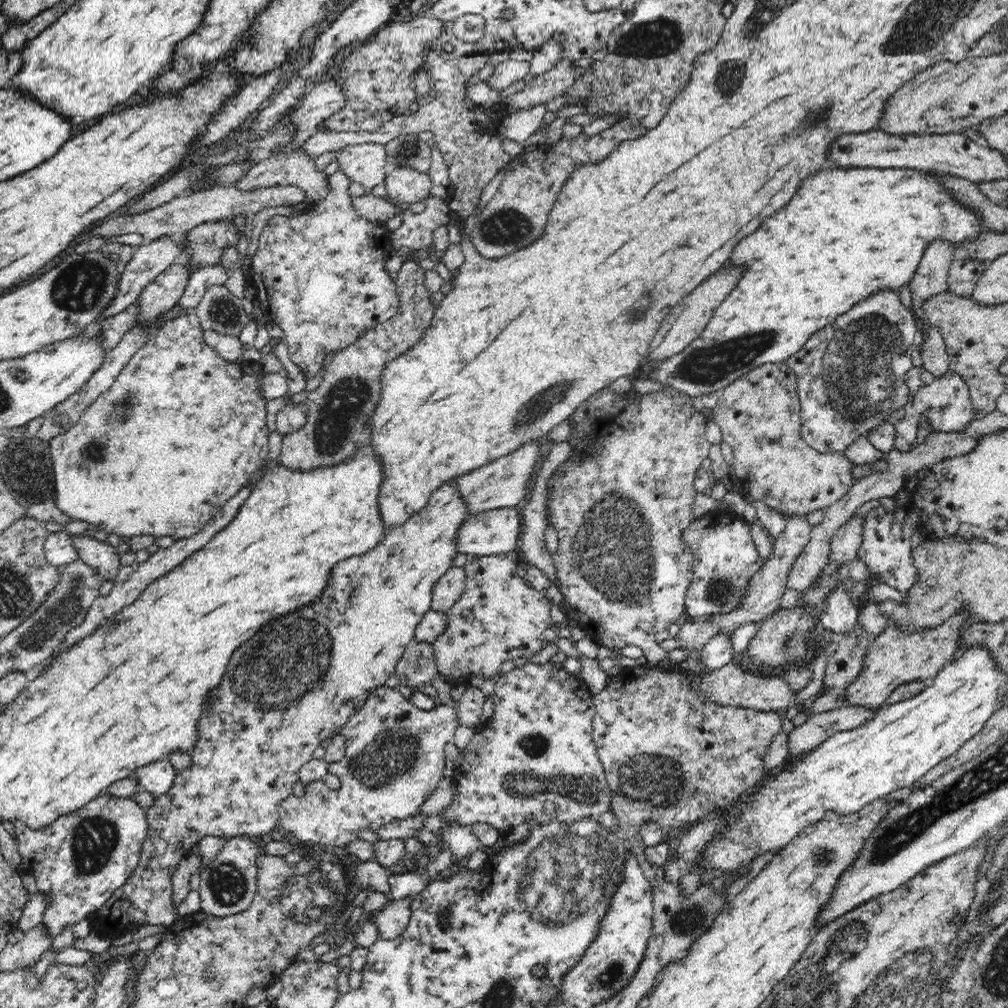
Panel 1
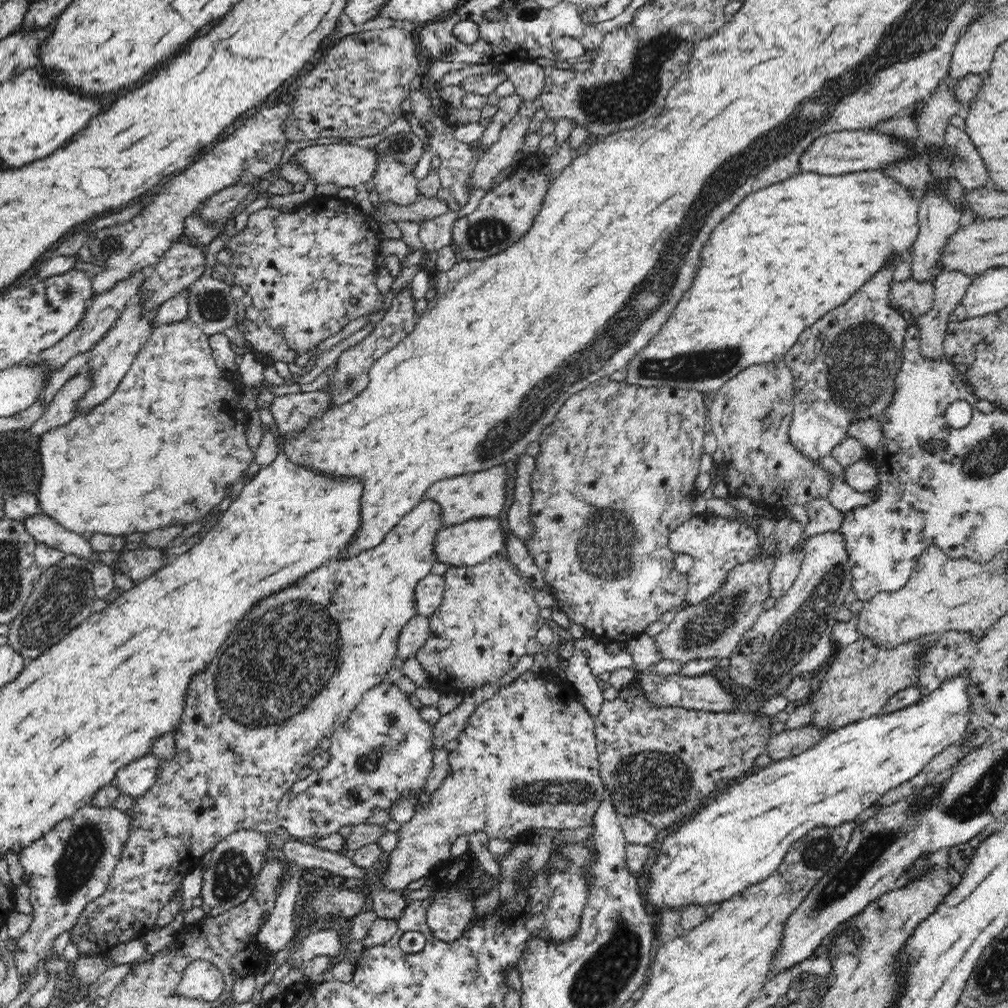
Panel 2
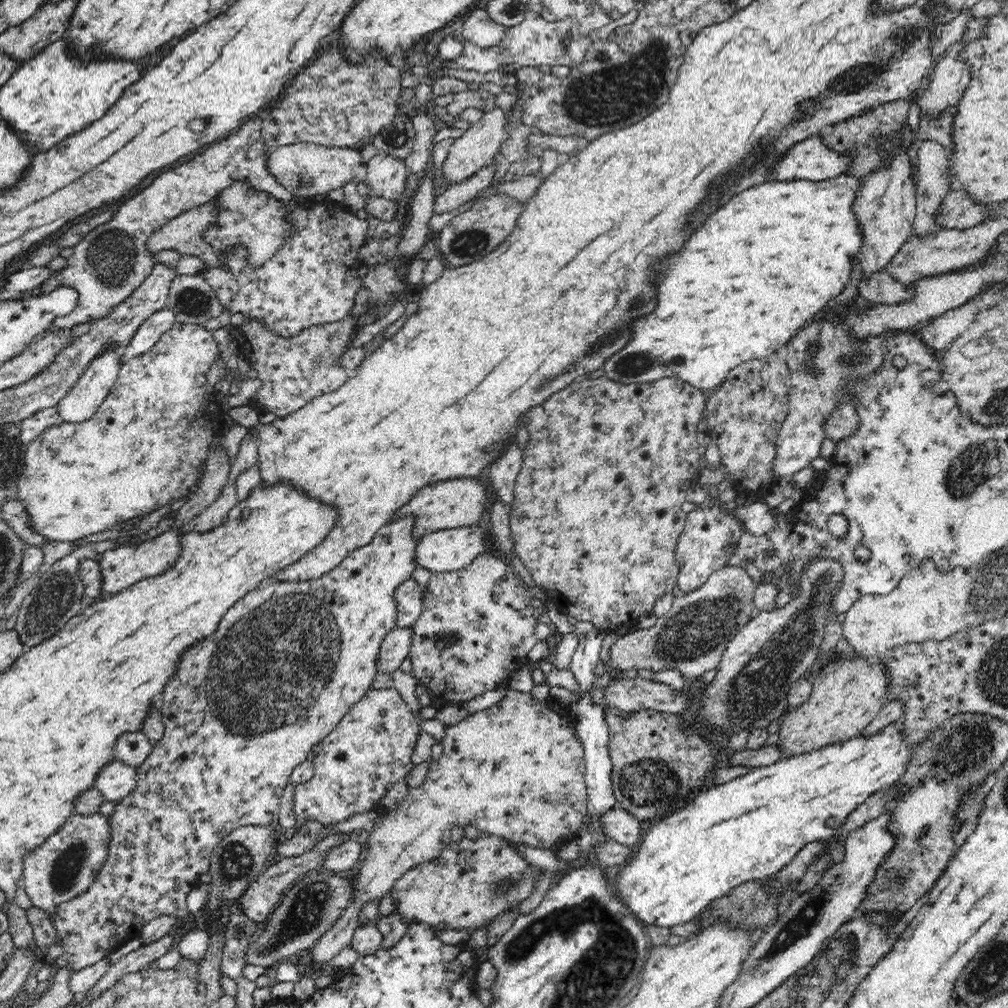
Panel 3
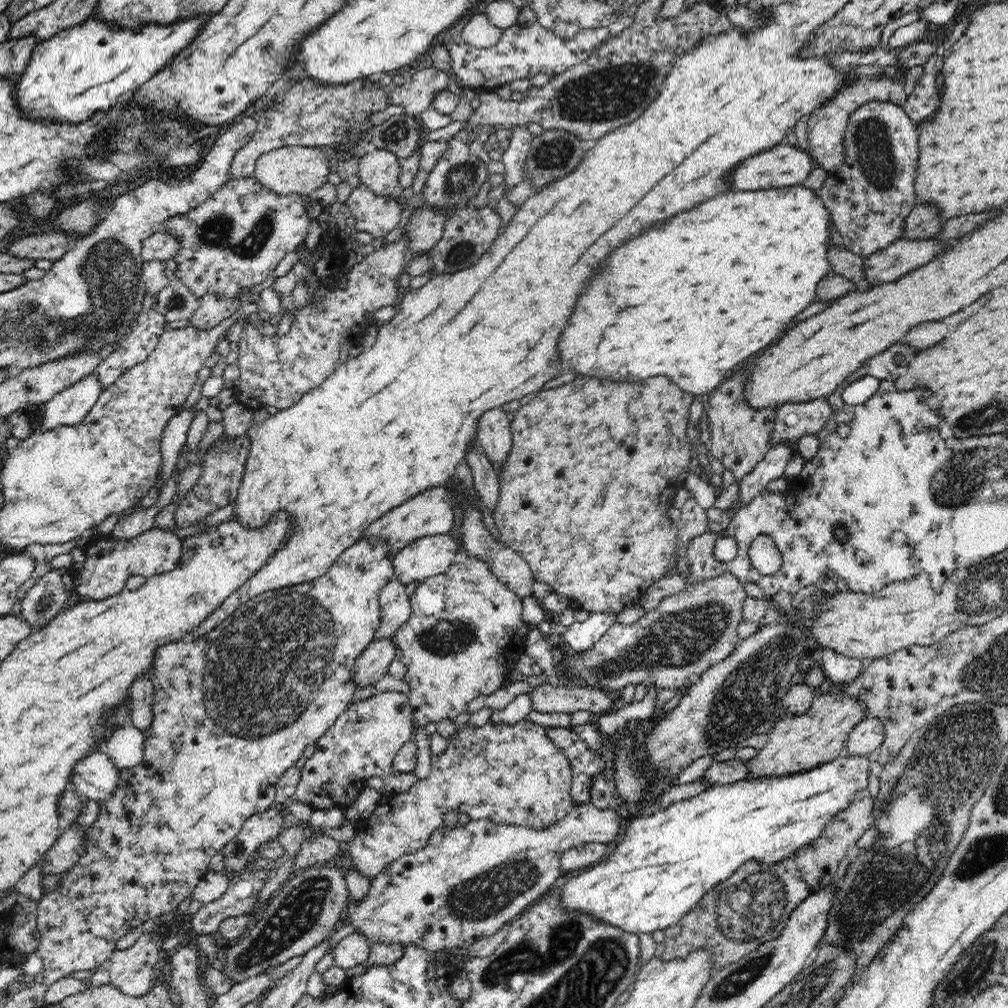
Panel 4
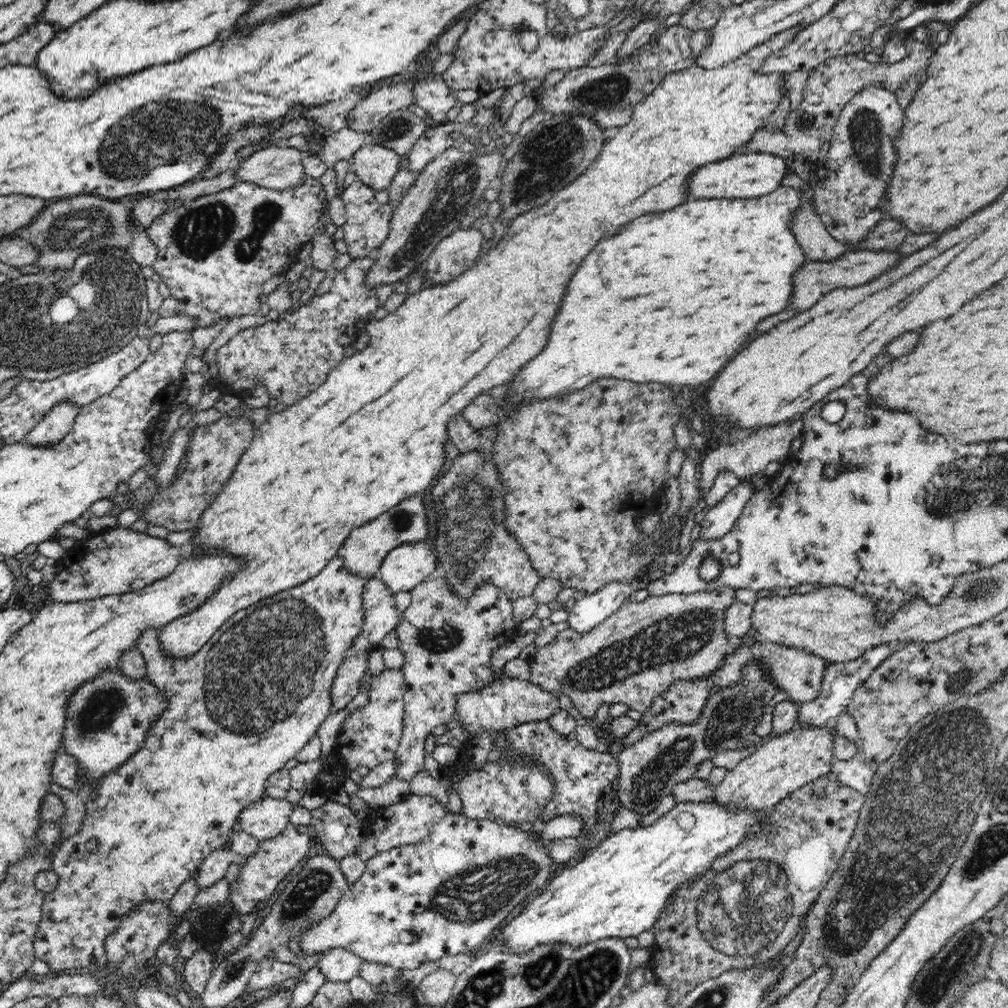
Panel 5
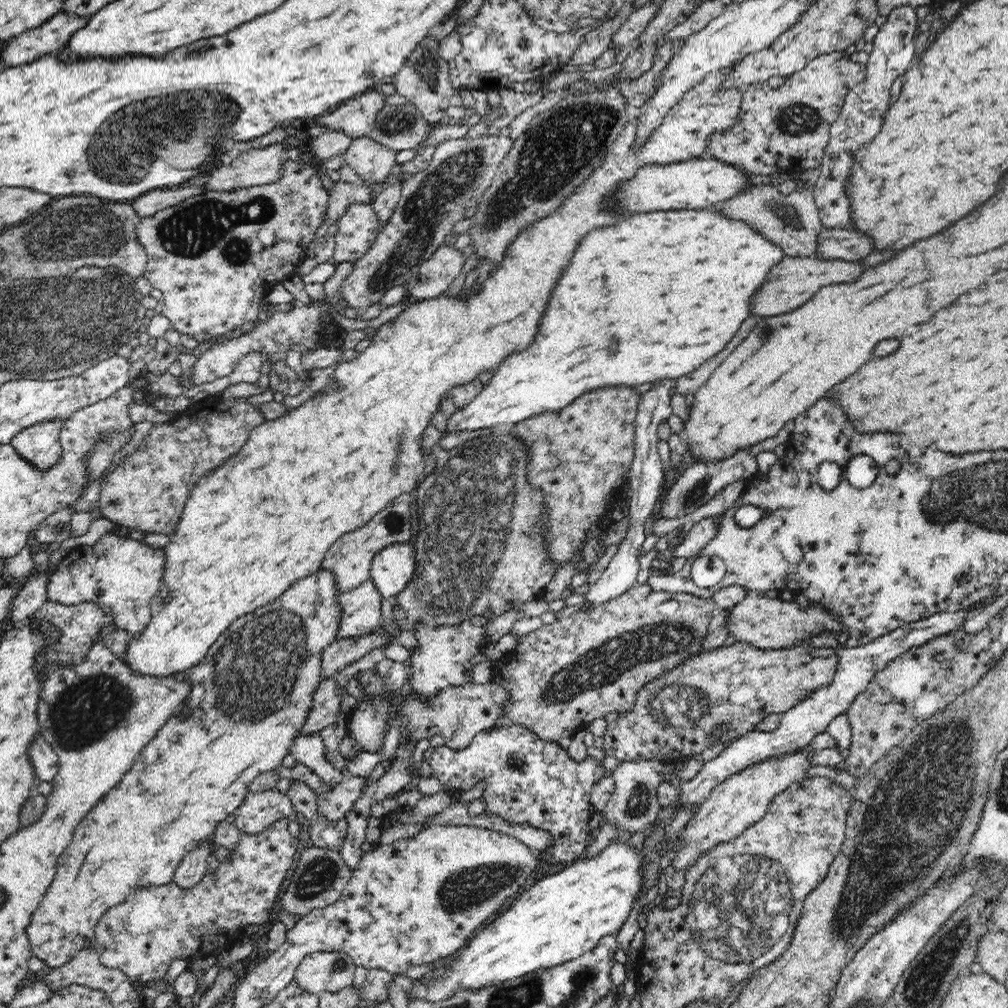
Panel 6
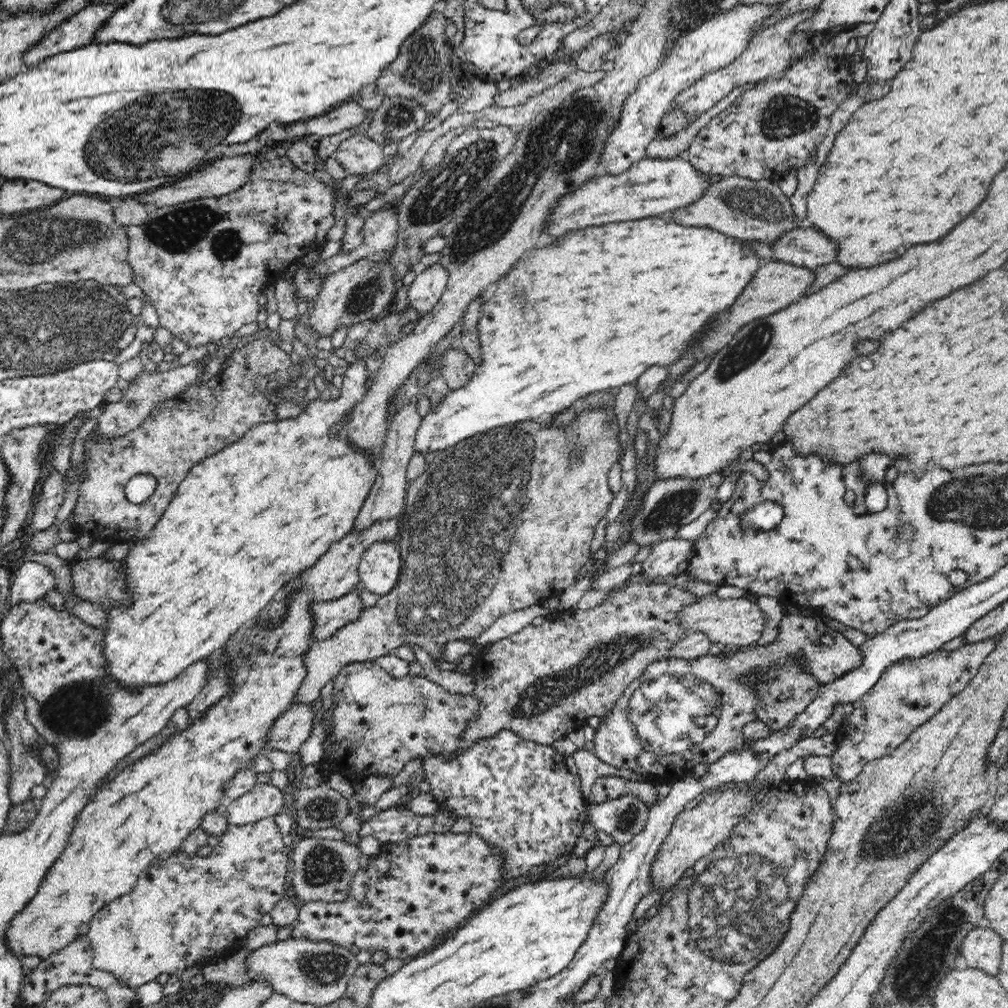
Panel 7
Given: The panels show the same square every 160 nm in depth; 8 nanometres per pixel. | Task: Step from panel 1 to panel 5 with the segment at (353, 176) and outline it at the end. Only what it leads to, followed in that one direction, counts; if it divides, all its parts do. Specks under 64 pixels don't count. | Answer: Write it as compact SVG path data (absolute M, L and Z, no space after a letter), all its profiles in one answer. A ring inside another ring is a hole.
M287 145L260 150L239 164L237 173L240 182L253 183L278 192L296 188L304 184L306 178L302 153Z

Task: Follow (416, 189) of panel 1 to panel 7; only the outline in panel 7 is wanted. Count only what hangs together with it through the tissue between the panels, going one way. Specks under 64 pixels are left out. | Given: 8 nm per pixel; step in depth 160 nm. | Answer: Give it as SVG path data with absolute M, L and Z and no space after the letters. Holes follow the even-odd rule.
M360 133L344 140L334 157L346 173L365 177L378 172L387 160L384 146Z

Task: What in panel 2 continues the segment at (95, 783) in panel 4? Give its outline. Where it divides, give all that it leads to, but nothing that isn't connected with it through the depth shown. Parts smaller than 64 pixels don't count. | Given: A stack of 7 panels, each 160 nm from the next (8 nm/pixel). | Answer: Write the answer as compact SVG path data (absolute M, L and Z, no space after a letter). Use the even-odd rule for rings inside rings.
M150 752L122 767L116 773L113 784L120 789L121 794L142 796L155 785L160 768L161 762Z

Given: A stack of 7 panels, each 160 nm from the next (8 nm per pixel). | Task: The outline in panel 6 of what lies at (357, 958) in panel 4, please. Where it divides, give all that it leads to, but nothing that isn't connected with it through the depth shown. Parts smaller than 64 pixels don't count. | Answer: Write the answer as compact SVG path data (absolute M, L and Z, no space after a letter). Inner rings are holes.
M343 952L312 953L301 960L299 967L295 970L295 981L312 994L319 995L322 990L338 992L352 985L356 969L357 964Z

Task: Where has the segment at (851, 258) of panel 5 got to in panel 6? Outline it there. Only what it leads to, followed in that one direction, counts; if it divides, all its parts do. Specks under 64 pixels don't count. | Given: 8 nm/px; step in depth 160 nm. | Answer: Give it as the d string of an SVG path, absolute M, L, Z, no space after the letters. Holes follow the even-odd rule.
M786 257L768 274L764 288L752 298L752 312L758 316L780 316L807 303L822 287L857 281L870 268L861 261L820 259L820 257Z

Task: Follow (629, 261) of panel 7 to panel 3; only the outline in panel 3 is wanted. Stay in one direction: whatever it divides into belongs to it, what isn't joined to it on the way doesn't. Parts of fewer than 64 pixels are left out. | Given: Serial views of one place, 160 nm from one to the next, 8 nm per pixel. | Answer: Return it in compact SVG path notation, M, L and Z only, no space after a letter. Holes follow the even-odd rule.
M840 175L822 181L772 180L769 183L756 186L756 188L748 188L748 190L740 192L724 208L720 208L716 214L712 214L708 218L708 222L704 222L702 228L696 230L696 234L692 236L692 240L688 242L688 246L680 254L676 254L674 258L670 258L662 264L662 278L658 278L658 292L660 294L658 294L656 312L636 320L636 324L632 326L632 330L634 330L632 344L628 344L628 348L624 348L622 352L618 352L616 356L607 360L608 364L603 366L606 370L605 376L610 380L624 384L653 383L656 380L674 377L700 390L710 390L710 388L716 388L718 384L722 384L728 373L738 364L748 362L748 360L756 360L756 358L764 358L764 356L770 356L772 352L780 350L788 342L788 338L792 338L808 320L812 320L850 282L848 276L850 276L852 266L854 266L854 256L862 250L863 228L861 228L860 221L853 211L857 192L862 186L864 186L864 178Z

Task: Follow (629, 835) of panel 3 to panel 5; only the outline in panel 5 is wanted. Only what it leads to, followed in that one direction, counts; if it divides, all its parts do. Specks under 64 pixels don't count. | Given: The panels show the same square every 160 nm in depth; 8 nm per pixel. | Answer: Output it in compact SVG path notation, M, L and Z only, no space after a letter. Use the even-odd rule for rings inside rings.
M447 813L438 823L434 824L428 836L425 836L420 842L382 851L379 855L367 860L363 875L342 894L342 898L338 901L334 912L329 917L314 923L313 927L301 936L299 940L300 948L306 950L309 955L320 952L320 950L324 952L330 948L341 946L358 953L358 956L362 956L363 960L379 962L380 964L391 964L394 968L408 970L408 968L424 964L428 960L438 960L438 958L442 958L444 955L452 956L452 954L473 950L482 944L489 944L490 940L494 939L498 934L500 924L502 924L502 921L510 914L513 908L531 899L548 886L550 873L558 869L557 863L550 856L549 846L558 839L584 838L584 834L588 835L588 833L588 828L585 828L583 818L580 818L579 814L560 814L560 816L554 816L554 818L550 818L546 822L542 822L536 831L528 831L528 829L505 825L494 820L474 820L464 814Z

